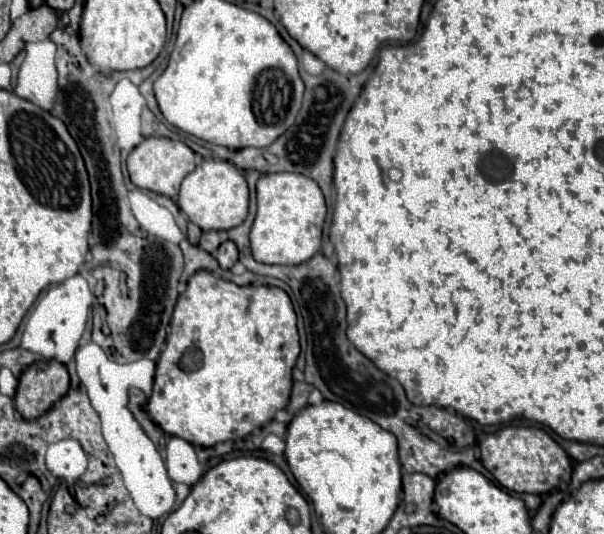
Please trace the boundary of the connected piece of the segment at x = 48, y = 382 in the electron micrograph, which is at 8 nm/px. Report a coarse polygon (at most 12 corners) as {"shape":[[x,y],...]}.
{"shape":[[32,363],[20,375],[16,409],[36,419],[70,387],[66,365]]}

